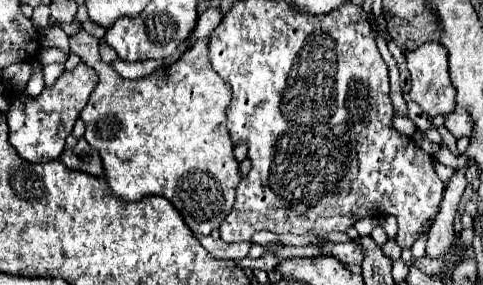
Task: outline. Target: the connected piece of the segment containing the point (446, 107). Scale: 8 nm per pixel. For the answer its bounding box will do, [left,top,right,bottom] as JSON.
[406,42,456,118]

